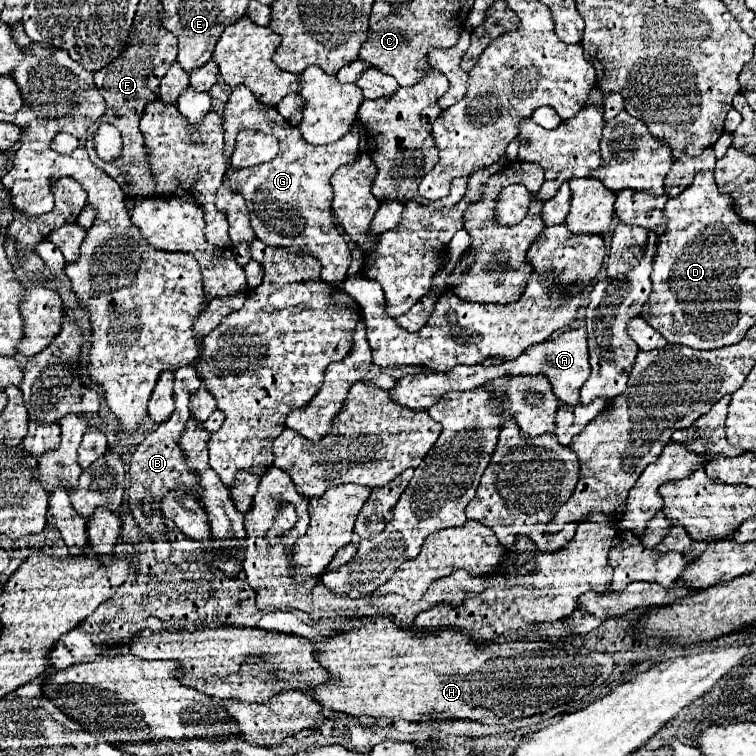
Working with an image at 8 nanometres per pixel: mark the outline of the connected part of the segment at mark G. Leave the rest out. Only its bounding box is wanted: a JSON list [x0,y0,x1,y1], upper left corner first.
[223,87,361,283]

